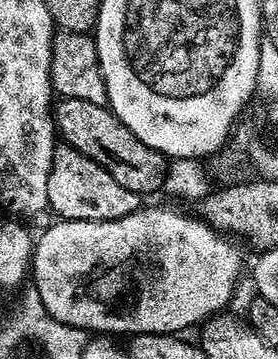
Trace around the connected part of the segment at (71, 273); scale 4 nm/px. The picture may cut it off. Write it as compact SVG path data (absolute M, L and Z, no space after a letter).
M155 205L152 209L140 207L121 219L112 221L64 221L56 220L56 225L51 225L43 234L38 234L33 245L31 254L30 276L33 278L33 288L39 292L41 303L47 315L61 323L73 325L84 329L89 333L99 331L101 335L125 335L132 337L137 334L176 334L184 332L183 329L193 325L198 326L215 316L216 313L224 312L228 308L231 296L235 293L235 284L239 281L239 272L243 269L243 253L234 245L232 238L225 232L220 232L213 226L208 225L202 216L190 217L179 209L166 209L163 205Z

